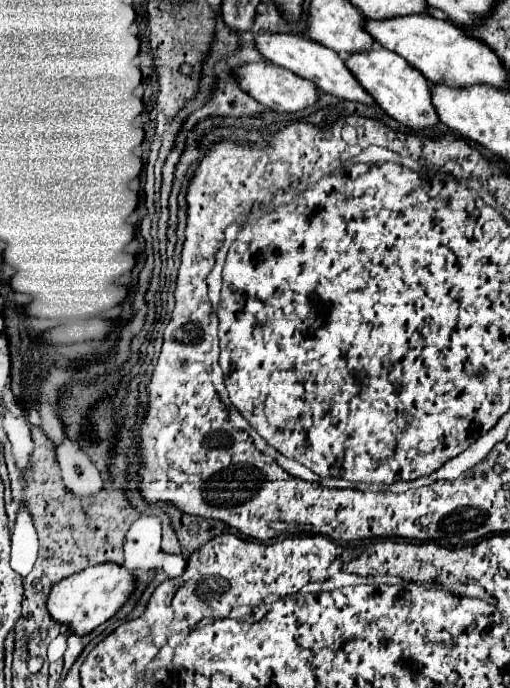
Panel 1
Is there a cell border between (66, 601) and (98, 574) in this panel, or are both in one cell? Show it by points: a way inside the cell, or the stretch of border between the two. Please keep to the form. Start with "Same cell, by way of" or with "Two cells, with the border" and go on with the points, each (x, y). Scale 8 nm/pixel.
Same cell, by way of (89, 579)

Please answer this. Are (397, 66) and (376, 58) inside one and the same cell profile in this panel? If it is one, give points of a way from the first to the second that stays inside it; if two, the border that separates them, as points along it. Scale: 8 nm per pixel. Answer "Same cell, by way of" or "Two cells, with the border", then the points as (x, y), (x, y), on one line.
Same cell, by way of (392, 70)

